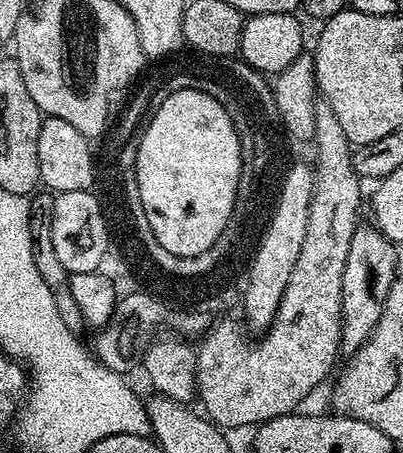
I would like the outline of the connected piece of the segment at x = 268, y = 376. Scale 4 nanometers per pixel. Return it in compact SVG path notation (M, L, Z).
M325 100L316 101L316 132L312 139L313 145L318 145L318 160L312 164L314 171L314 195L312 196L312 204L310 205L310 215L308 216L308 232L304 232L304 248L300 248L300 260L296 260L296 268L292 268L292 276L288 280L288 288L284 288L284 296L280 300L280 308L276 312L274 322L261 335L262 342L258 342L255 346L249 346L248 343L242 342L243 327L233 322L232 317L226 316L221 320L214 322L210 329L206 331L201 339L202 343L197 343L198 352L198 392L197 397L202 398L201 409L204 411L205 417L213 422L219 428L227 428L226 426L250 426L257 427L263 422L272 420L276 416L284 416L285 414L297 411L298 406L326 377L331 377L330 369L334 366L334 361L340 358L340 347L342 344L342 277L344 276L344 260L348 260L348 248L352 244L352 232L360 224L358 218L358 209L364 206L364 194L362 198L362 190L360 179L356 171L354 171L354 156L348 136L344 136L344 128L340 125L336 112L332 112L332 104Z

